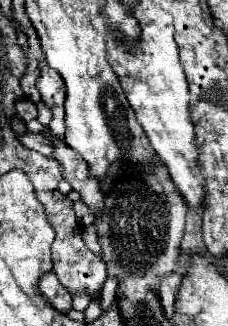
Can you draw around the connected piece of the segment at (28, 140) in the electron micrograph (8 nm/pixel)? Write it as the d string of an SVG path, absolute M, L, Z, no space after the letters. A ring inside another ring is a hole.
M27 132L27 134L23 134L19 140L21 140L21 144L23 144L25 148L35 150L35 152L39 152L39 154L43 154L43 156L51 158L51 140L47 140L45 136Z

